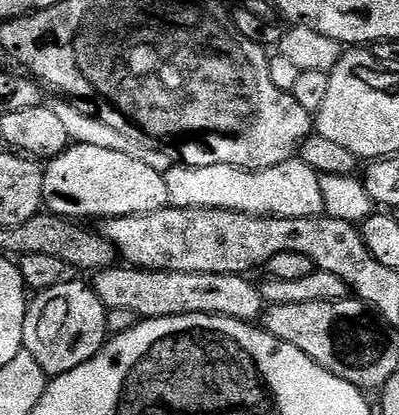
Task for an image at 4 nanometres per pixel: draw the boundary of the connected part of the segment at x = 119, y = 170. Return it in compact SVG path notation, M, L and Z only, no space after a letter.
M79 144L69 145L64 153L51 159L44 170L44 197L46 206L53 214L69 220L88 220L84 218L117 218L131 214L149 214L168 206L168 193L164 175L154 172L150 164L126 156L126 152L110 152L110 148L94 148Z

